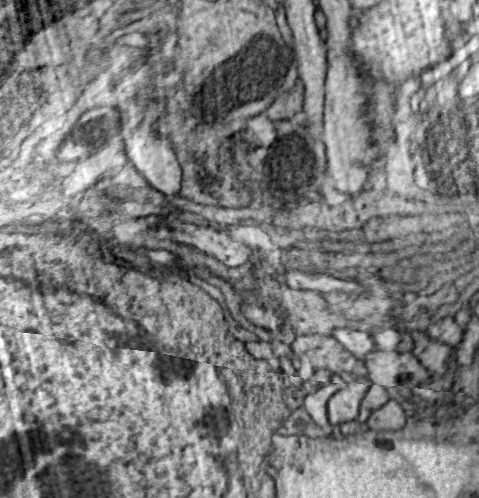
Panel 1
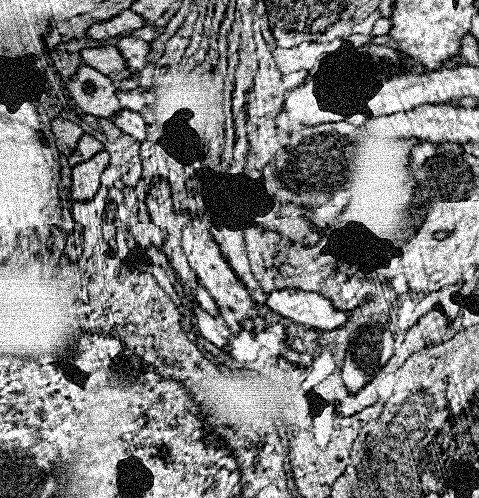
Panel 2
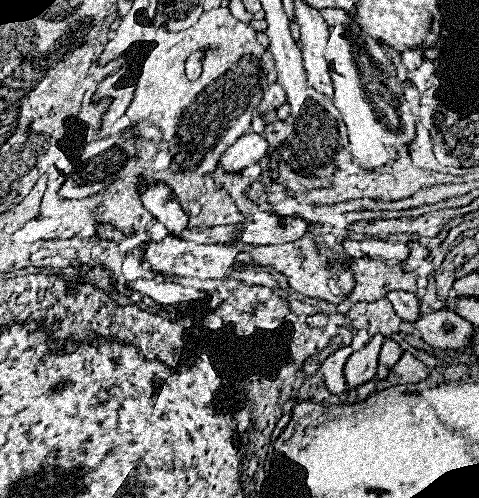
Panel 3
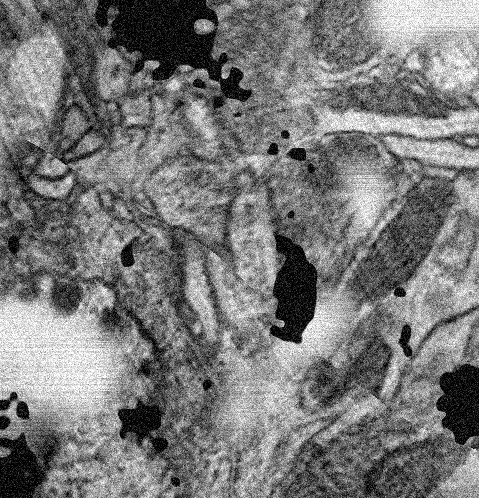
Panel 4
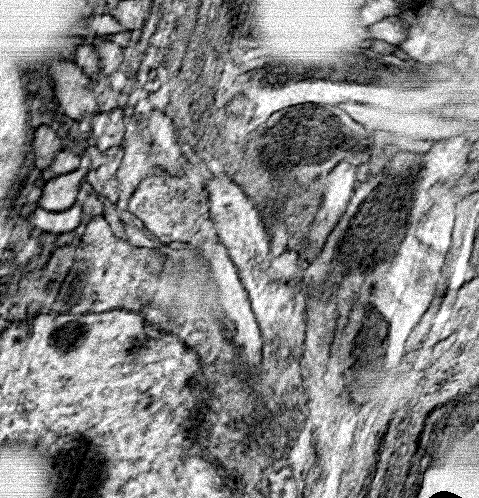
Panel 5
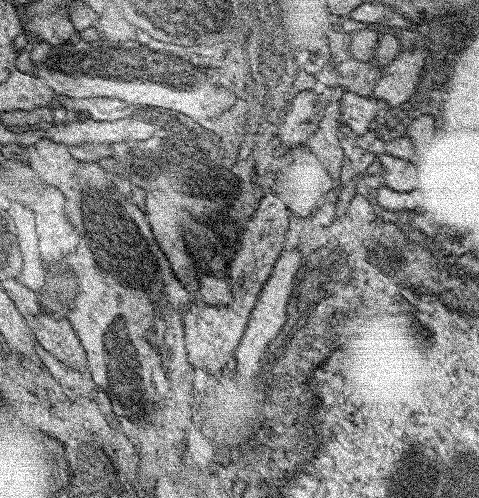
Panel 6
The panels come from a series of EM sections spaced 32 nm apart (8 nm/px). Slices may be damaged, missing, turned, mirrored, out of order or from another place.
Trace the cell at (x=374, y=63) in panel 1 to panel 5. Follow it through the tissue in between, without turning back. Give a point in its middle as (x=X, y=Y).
(x=436, y=38)

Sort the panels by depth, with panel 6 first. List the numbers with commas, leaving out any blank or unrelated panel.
6, 5, 4, 3, 2, 1

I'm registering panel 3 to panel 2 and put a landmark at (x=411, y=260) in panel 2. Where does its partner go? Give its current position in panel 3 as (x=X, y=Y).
(x=174, y=101)

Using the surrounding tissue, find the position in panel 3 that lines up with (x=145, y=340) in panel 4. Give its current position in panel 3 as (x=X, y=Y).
(x=139, y=357)

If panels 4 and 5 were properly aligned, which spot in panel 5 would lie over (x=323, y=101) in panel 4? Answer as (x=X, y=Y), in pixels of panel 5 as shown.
(x=257, y=81)

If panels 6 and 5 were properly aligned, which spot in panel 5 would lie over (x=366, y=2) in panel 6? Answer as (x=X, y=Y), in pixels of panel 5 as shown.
(x=104, y=13)

